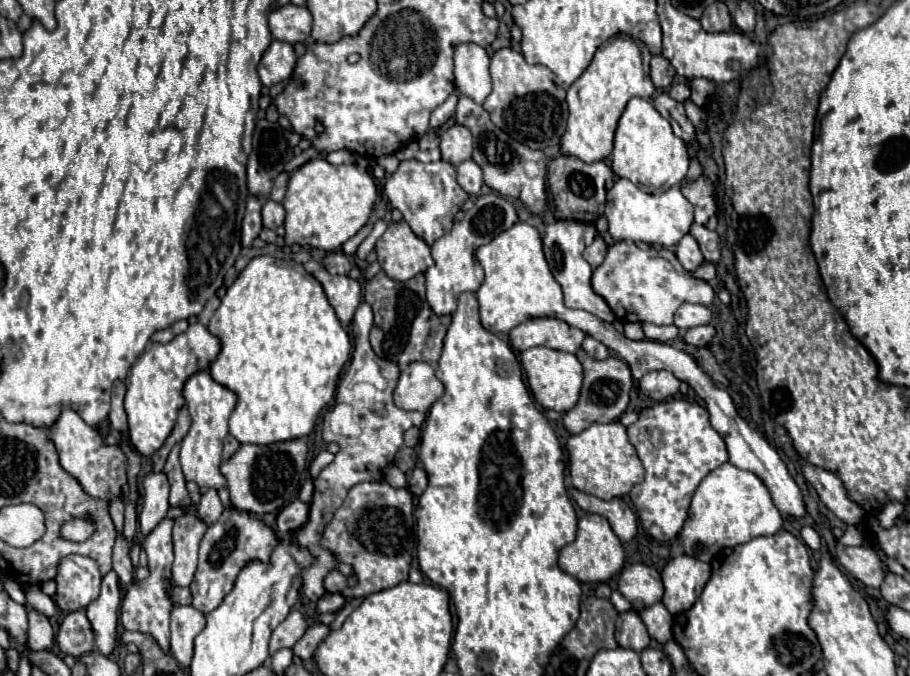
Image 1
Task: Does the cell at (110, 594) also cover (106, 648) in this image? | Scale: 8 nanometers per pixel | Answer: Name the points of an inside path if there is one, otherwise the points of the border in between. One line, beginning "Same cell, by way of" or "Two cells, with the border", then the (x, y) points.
Same cell, by way of (106, 621)

